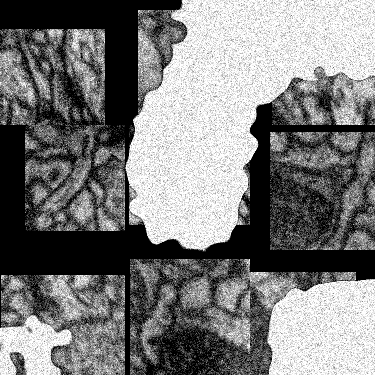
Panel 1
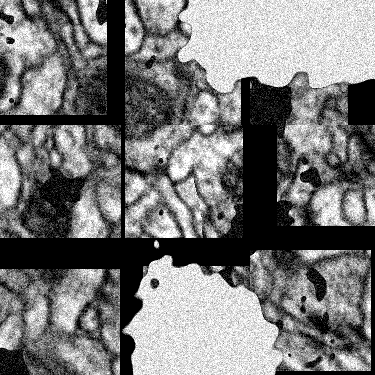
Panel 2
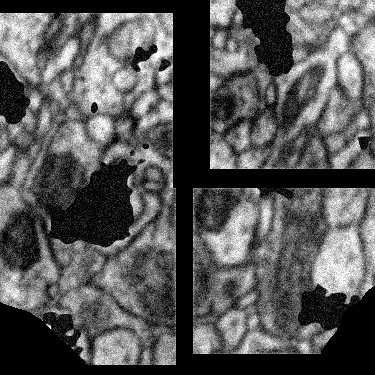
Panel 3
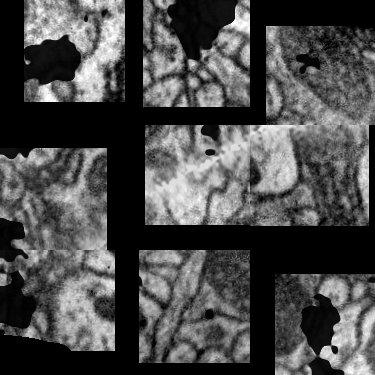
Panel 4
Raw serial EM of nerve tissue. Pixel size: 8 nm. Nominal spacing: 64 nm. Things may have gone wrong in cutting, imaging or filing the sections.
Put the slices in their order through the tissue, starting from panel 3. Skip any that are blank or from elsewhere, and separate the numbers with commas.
3, 4, 1, 2

